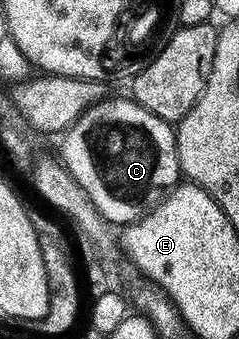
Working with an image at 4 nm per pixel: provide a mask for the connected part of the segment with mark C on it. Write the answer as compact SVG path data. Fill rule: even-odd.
M106 96L87 111L83 111L80 119L70 129L64 130L60 138L61 153L59 152L67 172L75 179L75 183L79 183L79 187L83 187L83 191L87 191L87 199L91 199L91 203L101 212L106 222L114 226L117 224L118 227L132 225L134 221L144 217L178 184L182 176L174 126L159 119L159 115L151 115L151 111L147 111L137 101L125 97Z

